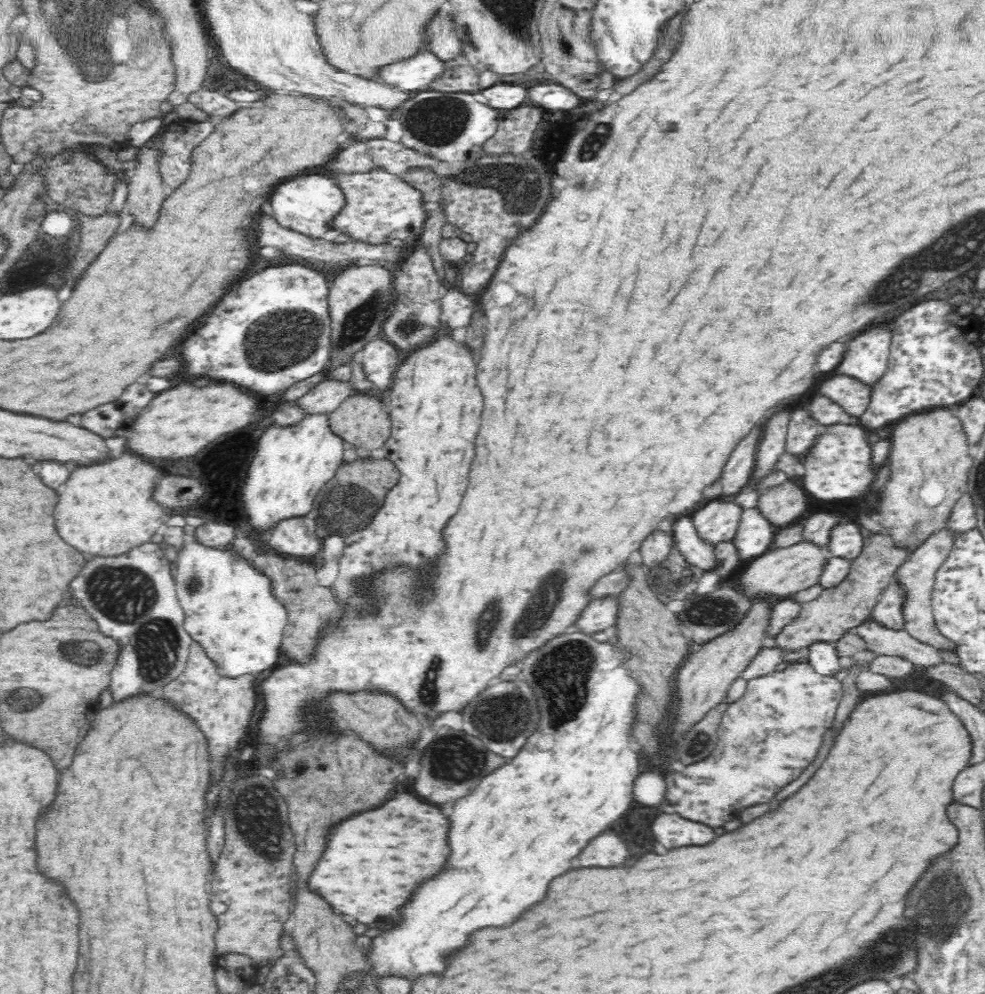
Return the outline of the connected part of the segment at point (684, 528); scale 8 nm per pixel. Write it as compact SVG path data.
M689 514L675 518L674 542L684 558L703 572L714 572L718 568L715 544L698 535L694 521Z

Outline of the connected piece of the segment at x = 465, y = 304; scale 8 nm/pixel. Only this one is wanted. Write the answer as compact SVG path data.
M454 284L444 287L439 301L440 320L451 328L466 327L472 314L478 309L478 303Z

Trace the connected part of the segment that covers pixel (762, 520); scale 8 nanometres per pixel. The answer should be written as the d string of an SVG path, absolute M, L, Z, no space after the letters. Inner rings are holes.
M757 506L743 509L738 530L732 539L740 551L740 560L754 559L768 551L777 529L778 526L764 517Z

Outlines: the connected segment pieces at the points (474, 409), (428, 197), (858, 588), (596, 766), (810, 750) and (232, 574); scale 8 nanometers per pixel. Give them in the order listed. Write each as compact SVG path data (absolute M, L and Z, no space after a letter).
M436 333L433 339L426 341L423 345L416 347L416 350L408 351L408 356L401 359L402 364L396 367L394 371L391 385L389 386L390 394L388 394L388 411L391 420L391 431L389 437L385 440L382 446L382 453L385 453L386 457L396 465L399 470L398 480L393 487L386 493L384 503L378 511L372 516L372 520L368 522L368 526L364 526L362 530L352 532L345 539L345 547L341 558L339 559L339 572L338 576L333 584L333 590L335 590L335 596L339 598L339 602L345 604L348 600L348 594L352 596L352 584L354 584L354 576L356 574L366 574L366 570L374 570L374 566L390 566L396 562L396 565L400 562L422 562L422 558L430 558L430 554L436 554L438 552L438 530L442 530L442 526L446 524L446 518L450 518L450 514L454 514L454 510L458 510L458 502L462 498L462 490L466 488L466 474L470 470L470 458L474 456L474 434L478 432L478 426L480 426L480 416L482 416L482 394L476 386L476 380L474 380L474 354L458 340L454 340L450 334Z
M414 167L404 171L400 176L422 192L422 198L427 207L435 207L442 195L443 178L428 167Z
M872 534L862 552L851 561L848 576L840 584L825 589L818 598L802 603L800 614L786 623L773 638L768 638L766 644L783 650L785 654L810 647L816 642L836 642L846 630L870 619L878 595L891 584L900 563L910 556L904 552L895 548L887 534Z
M580 630L572 632L572 634L564 633L562 636L550 640L546 646L542 646L542 650L536 650L534 654L530 654L530 658L524 658L524 662L522 662L522 680L534 692L536 706L538 706L536 728L532 730L532 734L526 738L524 746L520 748L520 752L517 752L512 760L509 759L508 762L496 768L492 774L482 778L478 782L478 788L474 788L468 796L460 798L454 804L454 810L450 816L450 822L452 822L452 828L450 828L450 848L452 848L450 874L442 874L442 878L434 878L434 882L426 882L426 886L422 886L422 890L418 890L418 898L414 898L414 902L410 902L410 910L406 910L406 924L402 924L402 928L390 930L382 938L373 939L372 948L365 951L368 961L372 963L372 973L392 972L392 974L410 976L410 974L424 974L430 970L438 970L438 954L442 954L442 950L454 950L454 946L458 946L458 942L462 942L462 938L466 938L466 930L476 930L478 926L488 926L488 924L500 926L502 922L510 922L510 918L514 918L514 914L518 914L518 910L522 910L522 906L528 906L530 902L536 902L538 898L542 898L550 878L566 872L570 868L570 864L566 864L566 862L570 862L570 858L574 858L578 854L578 850L586 846L586 842L590 838L608 830L608 826L612 826L630 808L632 783L641 773L638 754L630 746L630 735L638 718L636 710L638 694L641 692L637 678L630 672L629 663L633 658L632 649L612 644L612 642L600 642L594 638L592 633Z
M800 660L788 664L782 672L770 672L762 678L747 681L744 696L736 702L727 704L718 726L718 746L700 762L688 764L682 772L666 774L662 772L666 782L666 800L672 804L678 816L694 822L708 824L712 828L722 826L728 820L728 814L740 812L742 808L770 802L784 786L796 780L818 756L822 748L826 730L834 722L834 714L840 702L839 679L834 676L817 674L813 667Z
M196 536L185 540L177 552L171 573L179 605L185 612L185 629L194 641L199 642L206 655L217 663L218 673L228 677L258 674L274 668L276 662L283 660L280 647L288 620L287 610L273 595L270 577L238 551L229 547L206 546Z

